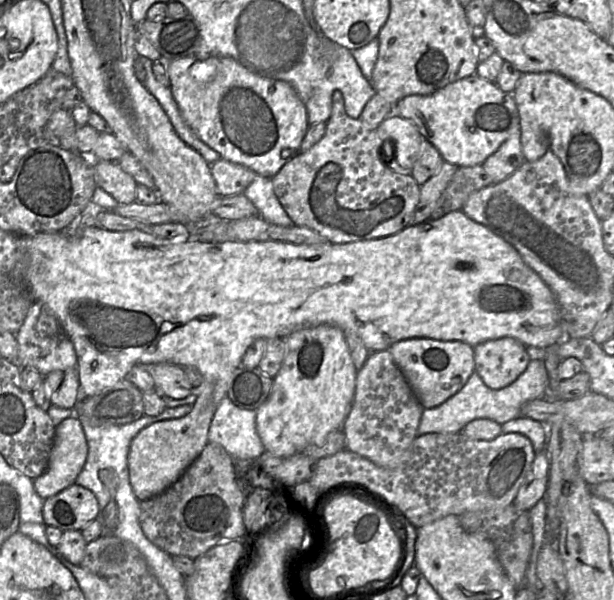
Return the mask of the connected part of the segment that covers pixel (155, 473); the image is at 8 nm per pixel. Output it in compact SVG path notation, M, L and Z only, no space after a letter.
M462 210L451 211L438 219L428 219L419 224L408 225L391 236L356 241L351 243L293 244L281 241L225 241L202 242L188 237L161 239L145 228L127 231L112 231L93 226L82 233L44 232L34 236L20 236L26 248L25 286L35 302L44 305L58 320L74 345L77 355L77 373L81 392L86 396L101 393L124 379L130 369L138 364L171 363L178 366L193 366L203 376L201 393L193 404L192 411L182 418L163 420L144 427L131 441L128 453L129 481L139 501L150 499L176 482L184 471L197 459L209 443L210 422L220 401L226 396L230 378L240 366L248 347L259 338L286 338L292 332L319 325L340 328L343 332L354 332L369 352L385 351L393 344L410 338L429 338L440 341L462 341L473 348L485 341L504 337L519 340L527 348L547 348L567 341L559 321L556 298L542 280L529 268L518 251L489 228L470 219Z

